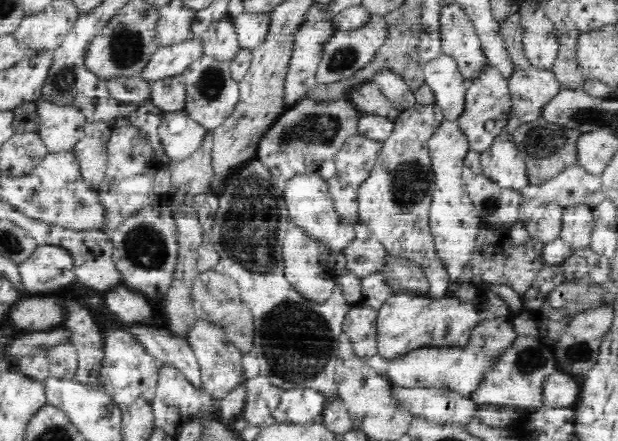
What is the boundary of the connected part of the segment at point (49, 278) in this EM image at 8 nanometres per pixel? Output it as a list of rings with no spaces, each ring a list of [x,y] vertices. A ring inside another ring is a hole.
[[[38,246],[31,260],[19,265],[30,296],[57,294],[77,284],[75,257],[63,246]]]

